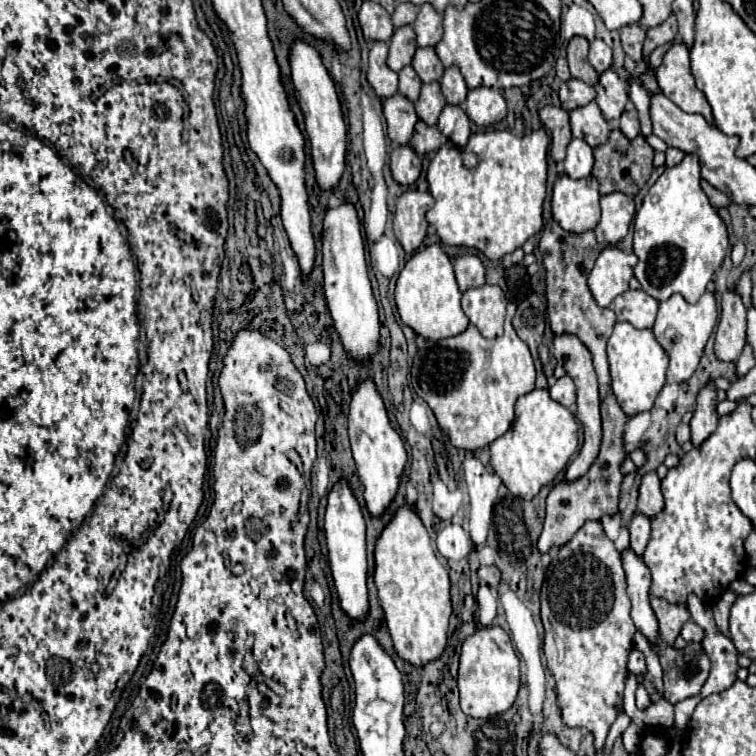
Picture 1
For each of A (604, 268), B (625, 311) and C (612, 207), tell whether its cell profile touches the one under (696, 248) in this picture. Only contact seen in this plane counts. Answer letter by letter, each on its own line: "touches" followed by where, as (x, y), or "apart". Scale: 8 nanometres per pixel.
A: touches (636, 263)
B: touches (650, 295)
C: touches (633, 220)

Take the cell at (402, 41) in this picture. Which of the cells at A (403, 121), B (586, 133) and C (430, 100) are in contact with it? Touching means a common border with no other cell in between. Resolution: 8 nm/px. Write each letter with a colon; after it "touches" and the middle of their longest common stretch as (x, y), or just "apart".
A: apart
B: apart
C: apart

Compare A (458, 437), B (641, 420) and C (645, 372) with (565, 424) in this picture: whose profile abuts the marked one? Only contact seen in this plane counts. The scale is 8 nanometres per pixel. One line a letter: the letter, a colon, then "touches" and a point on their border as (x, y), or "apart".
A: touches (513, 416)
B: apart
C: apart

